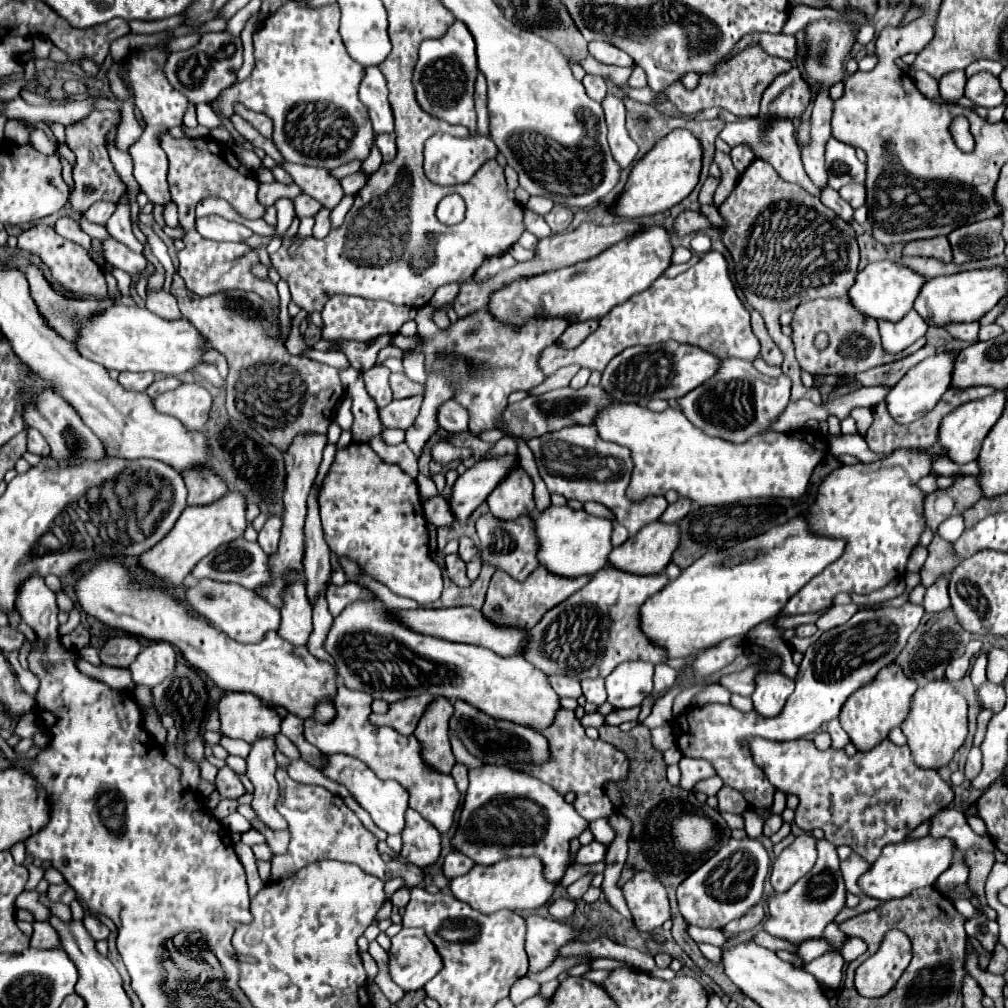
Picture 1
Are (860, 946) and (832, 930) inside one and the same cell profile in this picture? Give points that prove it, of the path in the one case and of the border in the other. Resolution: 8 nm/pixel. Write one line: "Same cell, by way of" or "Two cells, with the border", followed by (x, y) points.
Two cells, with the border (835, 948), (841, 947), (841, 944), (848, 938), (848, 935)

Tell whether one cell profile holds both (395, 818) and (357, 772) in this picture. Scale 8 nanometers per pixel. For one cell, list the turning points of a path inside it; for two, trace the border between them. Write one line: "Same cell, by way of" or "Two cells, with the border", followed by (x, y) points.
Same cell, by way of (372, 797)

